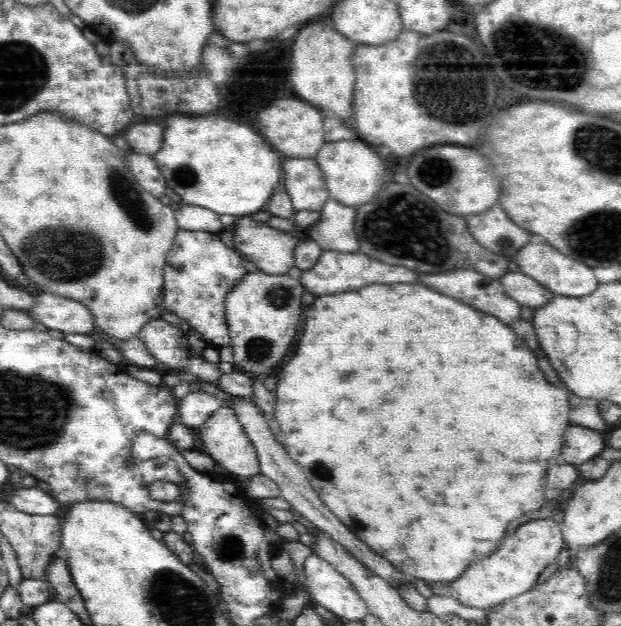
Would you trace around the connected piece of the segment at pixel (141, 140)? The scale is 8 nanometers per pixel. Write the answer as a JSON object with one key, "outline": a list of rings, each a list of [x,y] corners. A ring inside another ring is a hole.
{"outline":[[[135,121],[127,127],[124,139],[135,153],[153,156],[161,151],[163,133],[164,127],[159,123]]]}

